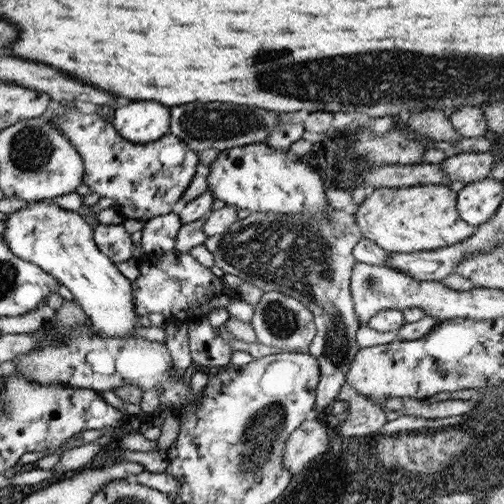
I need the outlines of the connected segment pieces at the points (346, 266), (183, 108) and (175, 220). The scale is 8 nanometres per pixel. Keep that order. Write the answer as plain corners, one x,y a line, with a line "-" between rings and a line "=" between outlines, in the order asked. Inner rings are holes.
329,209
328,215
315,213
310,217
250,212
245,218
236,219
223,232
206,237
202,244
213,256
214,265
221,268
224,274
239,277
241,281
259,289
287,294
291,298
296,298
312,312
316,333
305,350
317,361
319,372
318,383
314,390
314,407
308,414
309,418
317,419
315,414
319,415
327,404
337,400
339,387
344,383
350,362
360,349
354,339
359,324
350,297
349,282
356,261
352,255
352,248
361,237
362,234
351,210
=
222,102
180,104
169,108
169,114
169,133
176,135
195,152
208,149
223,152
247,144
264,143
269,131
273,131
273,127
277,127
279,115
254,106
=
177,209
144,221
138,242
144,252
165,253
174,250
177,231
182,224

